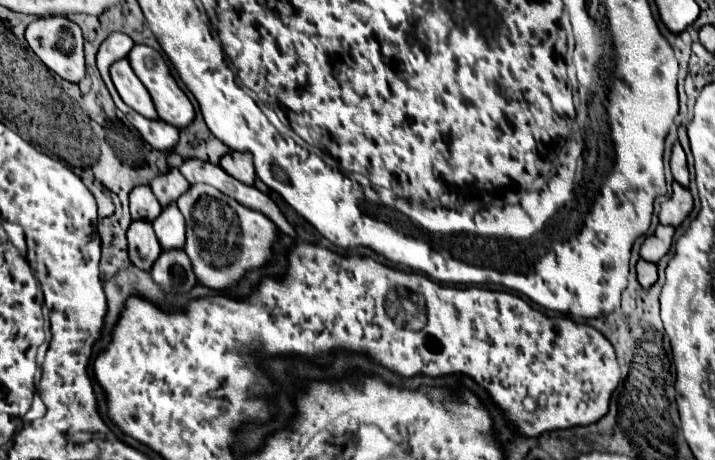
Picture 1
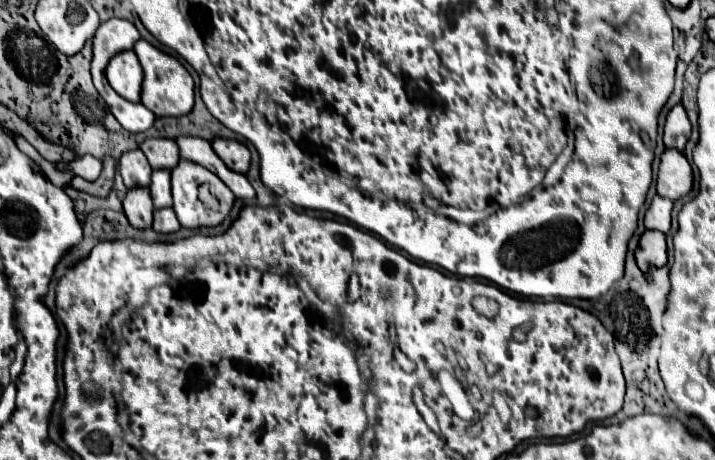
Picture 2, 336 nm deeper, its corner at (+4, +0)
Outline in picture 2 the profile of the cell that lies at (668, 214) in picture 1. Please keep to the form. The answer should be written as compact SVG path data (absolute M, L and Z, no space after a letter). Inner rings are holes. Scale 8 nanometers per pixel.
M665 150L661 156L661 166L659 166L659 176L657 176L659 196L675 202L687 196L691 186L693 186L693 172L683 152Z

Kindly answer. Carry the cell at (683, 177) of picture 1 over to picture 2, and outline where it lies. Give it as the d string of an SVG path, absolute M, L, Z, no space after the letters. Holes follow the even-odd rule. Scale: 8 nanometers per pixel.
M677 104L669 112L667 122L665 122L665 134L663 134L665 148L675 148L675 150L683 152L689 136L691 136L691 124L689 124L687 112L681 104Z

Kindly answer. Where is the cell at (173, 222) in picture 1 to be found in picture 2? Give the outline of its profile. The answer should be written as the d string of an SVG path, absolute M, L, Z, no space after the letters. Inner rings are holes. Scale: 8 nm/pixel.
M167 170L153 172L151 176L151 196L153 196L153 208L171 208L173 198L171 198L171 174Z

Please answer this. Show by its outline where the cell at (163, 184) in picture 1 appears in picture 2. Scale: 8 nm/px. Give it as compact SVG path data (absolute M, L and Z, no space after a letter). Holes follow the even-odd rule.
M149 138L141 146L143 154L147 156L149 164L153 170L173 170L179 162L179 150L175 140L165 140L165 138Z

